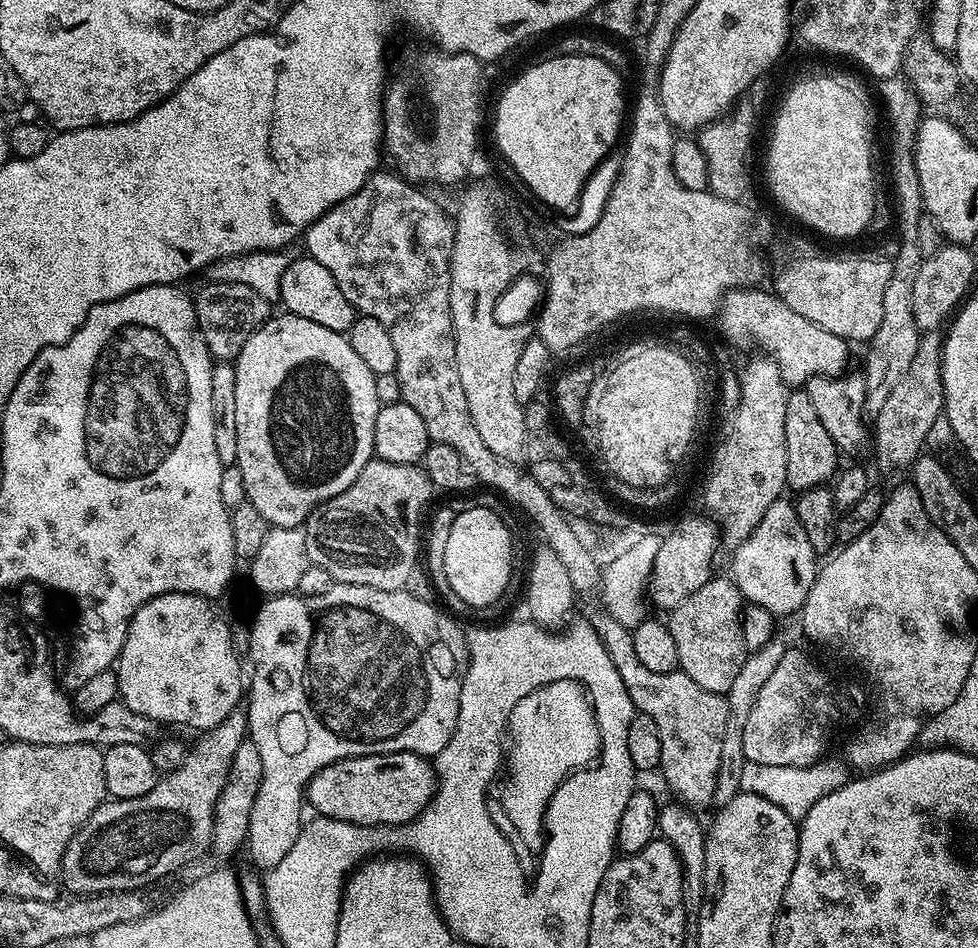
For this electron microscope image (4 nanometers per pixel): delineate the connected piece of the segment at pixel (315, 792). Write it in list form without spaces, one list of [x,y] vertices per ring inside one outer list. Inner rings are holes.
[[[383,752],[382,754],[374,754],[373,756],[355,756],[349,760],[339,760],[330,766],[326,766],[322,770],[318,770],[318,774],[314,774],[314,778],[310,778],[306,789],[306,804],[313,808],[313,813],[328,816],[332,820],[341,820],[342,822],[350,822],[351,824],[361,824],[364,828],[379,828],[381,826],[403,826],[409,824],[412,820],[417,820],[424,812],[424,808],[431,802],[432,797],[436,795],[438,787],[438,777],[436,769],[425,757],[420,756],[416,752]]]

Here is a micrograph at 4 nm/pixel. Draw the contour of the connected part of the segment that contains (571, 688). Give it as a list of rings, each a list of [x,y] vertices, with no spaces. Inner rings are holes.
[[[552,684],[552,688],[544,688],[544,692],[536,692],[536,696],[528,696],[528,700],[524,700],[524,704],[532,704],[532,712],[528,712],[528,716],[524,716],[524,704],[516,704],[516,712],[512,712],[512,728],[516,728],[516,732],[512,732],[512,738],[506,742],[508,781],[504,784],[504,796],[501,795],[499,801],[506,814],[510,814],[510,822],[514,822],[518,834],[522,834],[522,842],[530,846],[533,854],[544,849],[544,822],[549,802],[556,795],[558,786],[565,783],[575,770],[595,763],[600,755],[601,736],[595,710],[592,704],[584,704],[585,696],[580,696],[580,688],[576,688],[576,684]],[[524,720],[532,720],[532,728],[524,728]]]

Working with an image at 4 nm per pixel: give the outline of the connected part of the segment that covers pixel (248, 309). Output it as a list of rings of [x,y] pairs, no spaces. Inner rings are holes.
[[[242,282],[205,283],[200,293],[195,293],[198,330],[208,347],[208,355],[216,362],[232,362],[239,356],[242,346],[273,315],[273,305],[258,290],[242,286]]]

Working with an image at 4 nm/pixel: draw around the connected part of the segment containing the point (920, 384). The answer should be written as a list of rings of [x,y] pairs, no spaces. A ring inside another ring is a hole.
[[[939,331],[923,333],[910,368],[899,379],[881,410],[874,414],[876,468],[888,486],[905,483],[917,456],[925,451],[930,426],[938,422],[944,411],[944,383],[940,365],[943,357],[944,342],[941,333]]]

